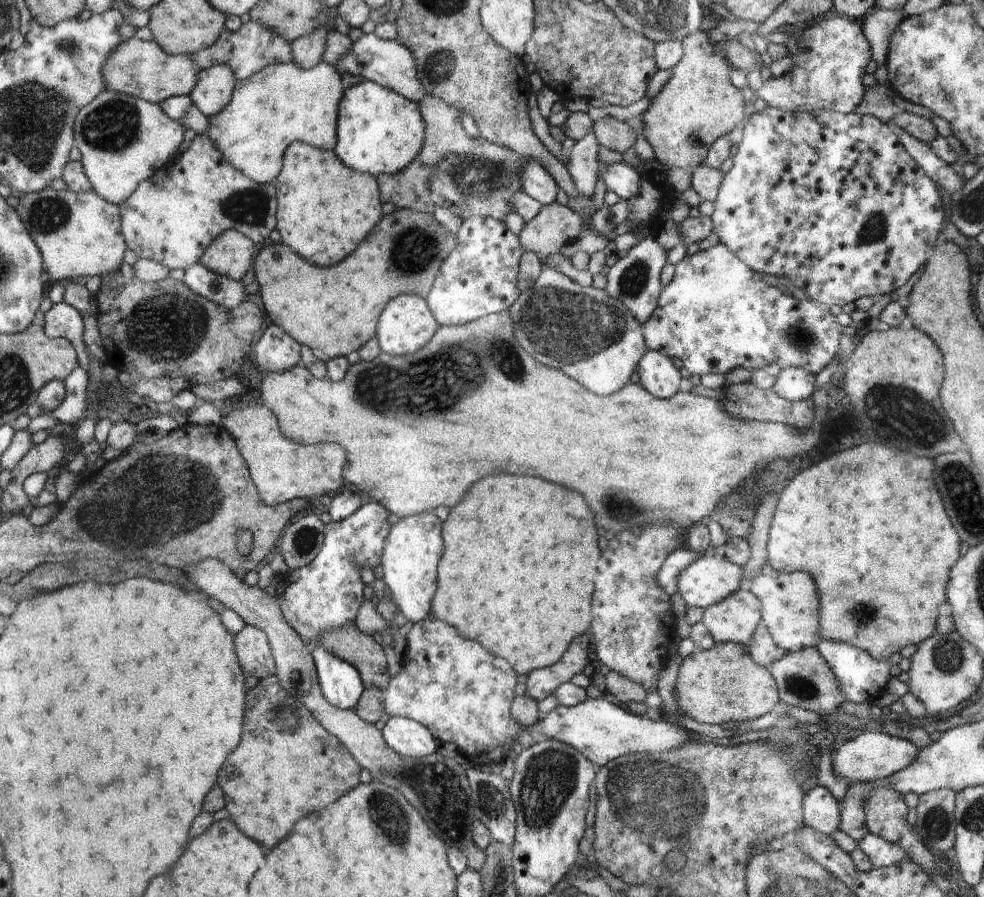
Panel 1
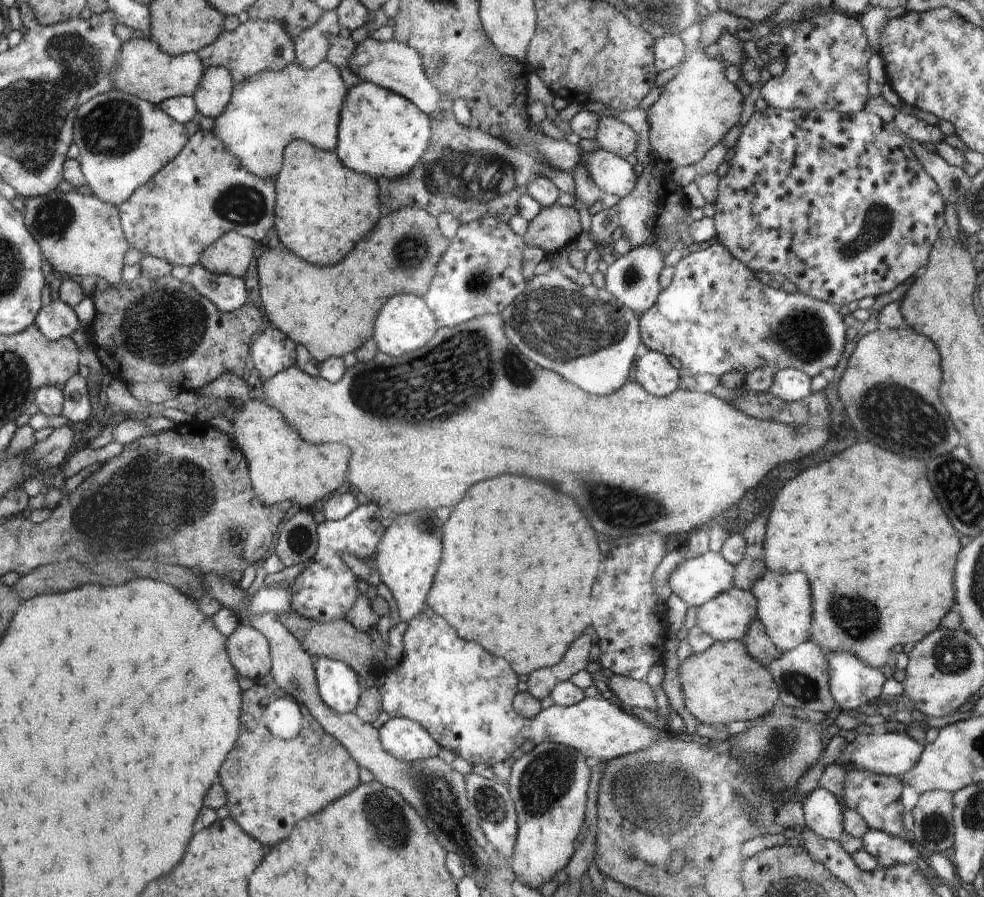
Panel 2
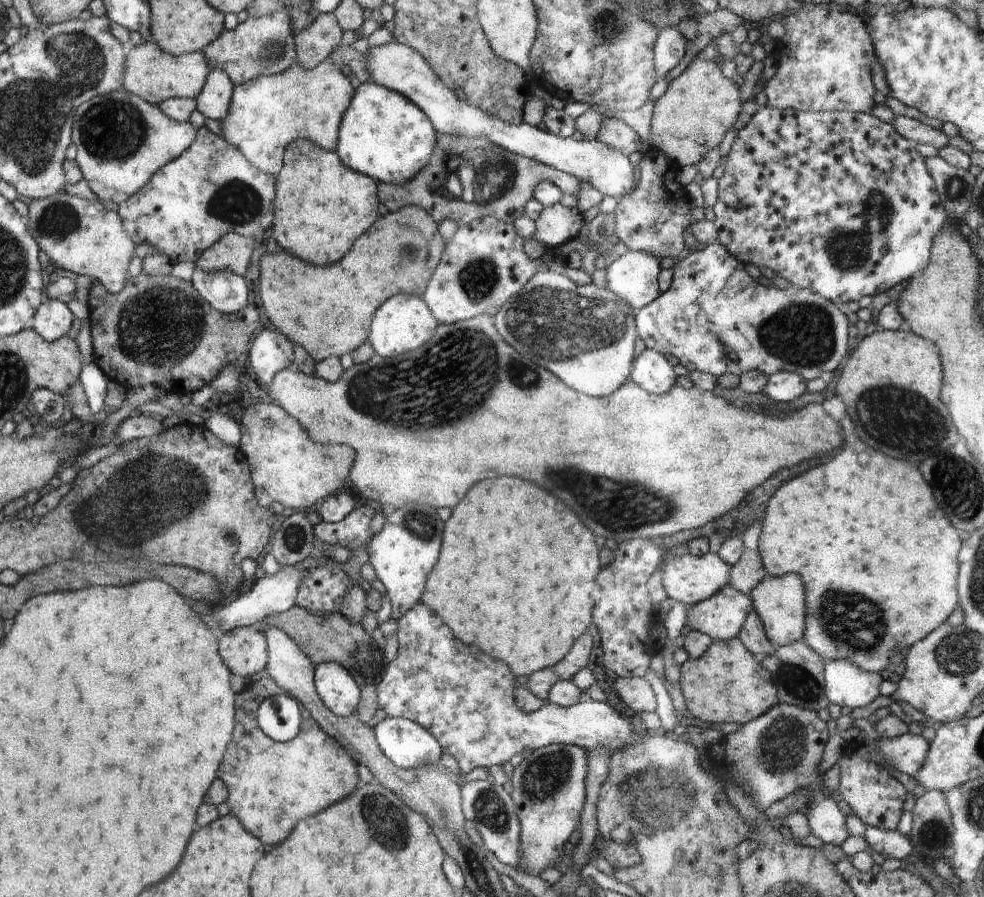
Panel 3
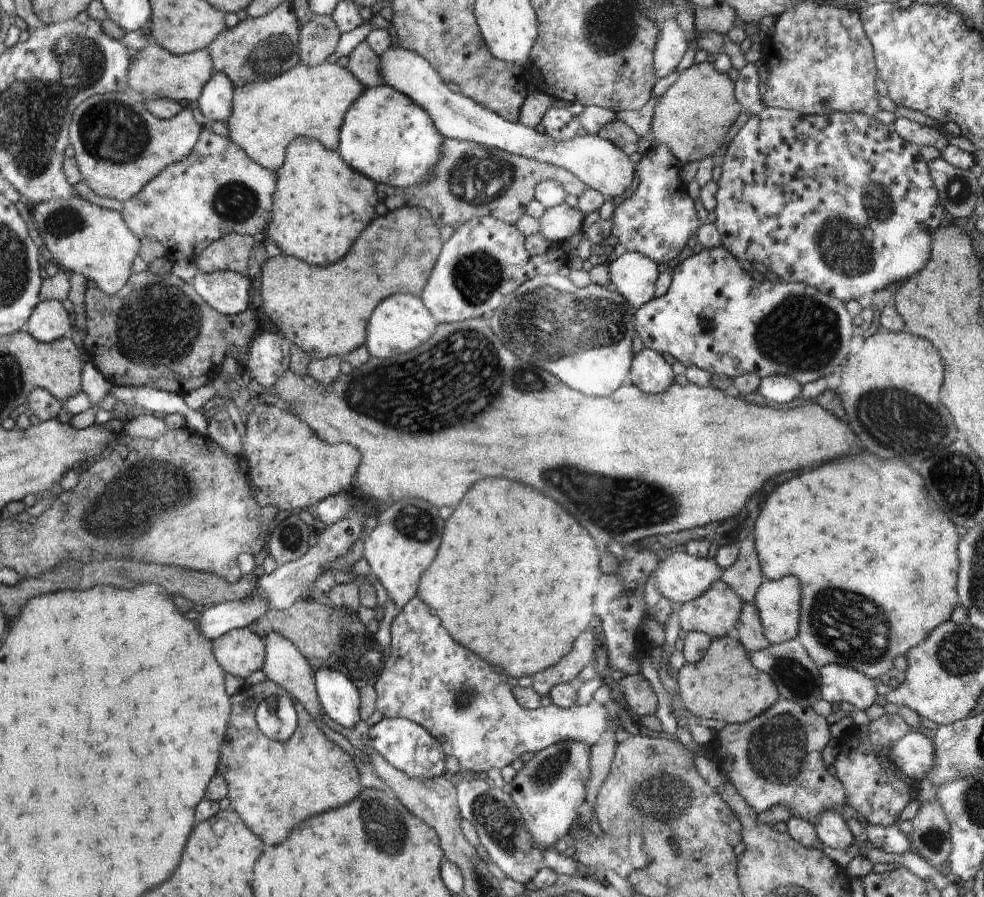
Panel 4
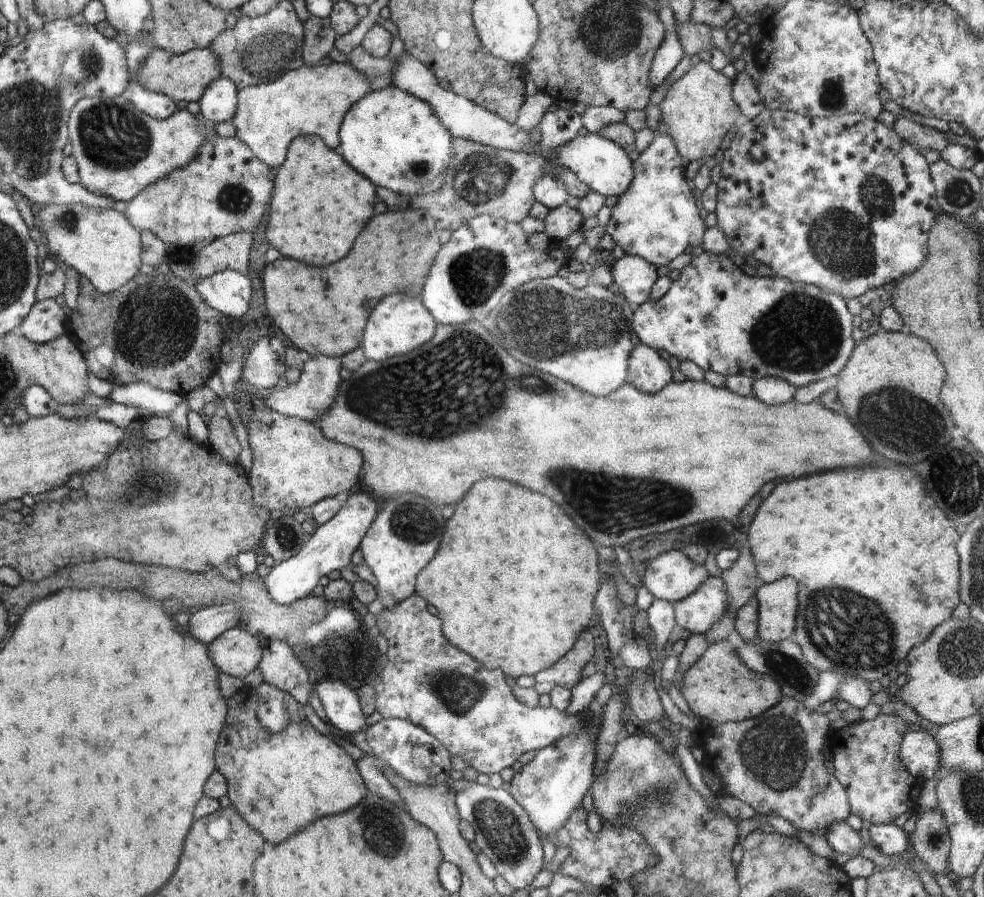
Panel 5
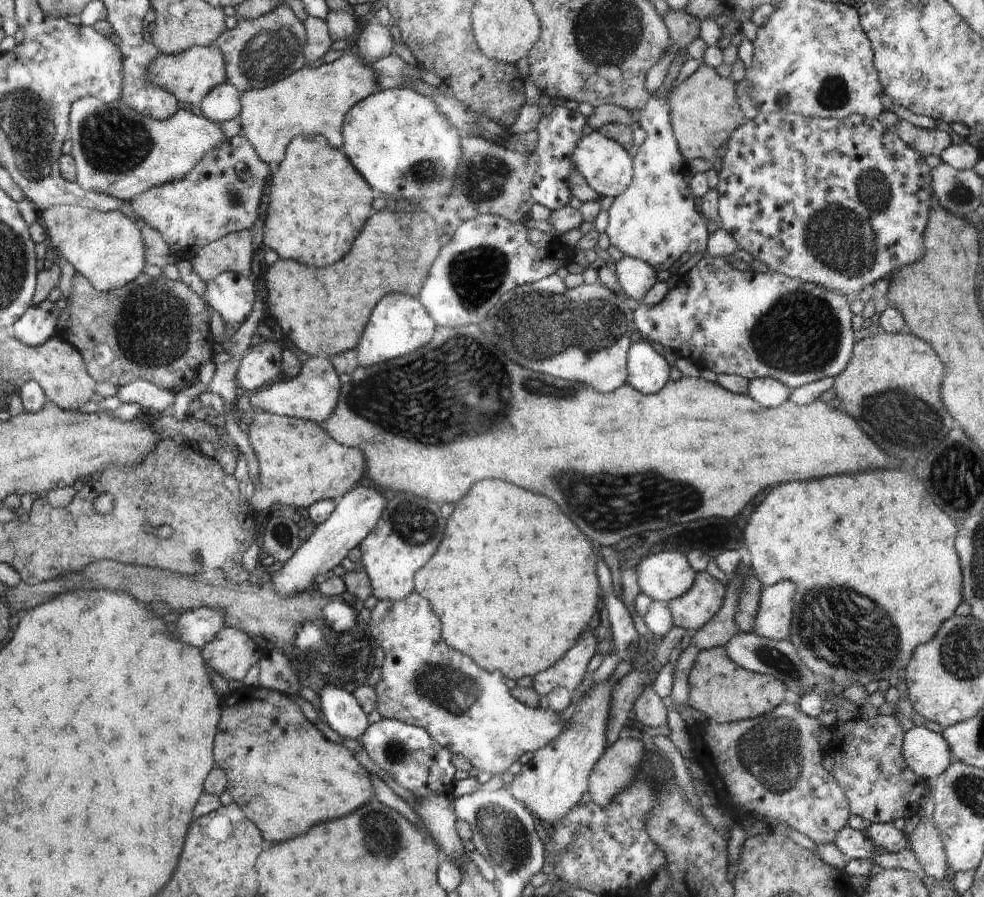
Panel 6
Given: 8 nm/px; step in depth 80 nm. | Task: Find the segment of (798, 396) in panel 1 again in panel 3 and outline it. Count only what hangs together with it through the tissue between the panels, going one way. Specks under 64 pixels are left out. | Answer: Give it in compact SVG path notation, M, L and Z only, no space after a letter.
M780 371L768 377L763 394L775 402L792 402L807 390L807 382L795 372Z

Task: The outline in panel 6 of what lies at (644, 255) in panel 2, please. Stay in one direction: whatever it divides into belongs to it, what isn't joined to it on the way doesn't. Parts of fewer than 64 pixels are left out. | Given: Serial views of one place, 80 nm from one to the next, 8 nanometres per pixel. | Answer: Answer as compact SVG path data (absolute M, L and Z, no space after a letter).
M624 255L616 264L615 264L615 273L620 283L621 290L624 292L624 296L632 298L639 303L642 302L643 298L646 296L646 293L654 284L656 284L656 270L652 268L646 261L629 257Z

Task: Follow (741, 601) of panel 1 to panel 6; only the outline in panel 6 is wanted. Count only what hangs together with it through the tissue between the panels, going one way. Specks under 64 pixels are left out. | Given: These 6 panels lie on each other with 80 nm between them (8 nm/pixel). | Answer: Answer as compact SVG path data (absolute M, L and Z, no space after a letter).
M699 571L690 590L668 602L674 626L701 629L720 610L726 589L706 571Z

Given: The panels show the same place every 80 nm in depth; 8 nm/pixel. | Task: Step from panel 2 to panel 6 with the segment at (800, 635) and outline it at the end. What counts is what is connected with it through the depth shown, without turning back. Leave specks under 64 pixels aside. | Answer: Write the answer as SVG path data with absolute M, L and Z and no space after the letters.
M791 580L763 586L752 632L777 641L789 640L794 595L795 584Z

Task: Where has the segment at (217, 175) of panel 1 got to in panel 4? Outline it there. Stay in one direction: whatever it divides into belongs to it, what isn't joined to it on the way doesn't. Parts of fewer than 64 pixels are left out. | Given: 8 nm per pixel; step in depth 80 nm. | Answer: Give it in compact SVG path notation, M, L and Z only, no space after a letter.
M206 125L201 130L192 154L166 167L142 187L140 194L123 201L121 215L134 236L139 239L153 238L160 242L172 263L177 260L196 263L198 255L224 235L238 233L254 236L264 230L266 222L270 220L268 212L273 208L272 194L275 194L274 186L277 186L276 175L254 161L245 149L234 144L229 137L218 136Z

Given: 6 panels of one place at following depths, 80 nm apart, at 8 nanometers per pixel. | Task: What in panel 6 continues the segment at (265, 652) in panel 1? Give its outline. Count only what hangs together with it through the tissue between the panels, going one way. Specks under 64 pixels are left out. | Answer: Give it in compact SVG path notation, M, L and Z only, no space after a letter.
M222 627L211 643L201 650L204 659L226 680L242 680L250 666L260 658L260 652L248 633L241 629Z

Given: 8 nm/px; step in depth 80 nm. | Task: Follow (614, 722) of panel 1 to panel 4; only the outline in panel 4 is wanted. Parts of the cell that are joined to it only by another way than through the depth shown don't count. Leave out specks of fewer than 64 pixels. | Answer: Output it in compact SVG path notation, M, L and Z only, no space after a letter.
M417 594L394 618L390 628L391 652L384 659L384 670L375 683L377 694L376 708L384 717L404 717L422 725L445 747L447 756L458 760L461 770L476 773L487 772L490 768L504 768L520 758L524 752L538 752L552 743L581 743L589 747L603 741L605 735L618 739L624 735L619 724L616 730L609 730L613 718L608 715L607 706L592 699L587 705L574 705L570 708L548 706L539 709L525 709L514 700L508 686L508 676L504 668L494 668L474 652L466 650L450 638L442 627L440 618Z

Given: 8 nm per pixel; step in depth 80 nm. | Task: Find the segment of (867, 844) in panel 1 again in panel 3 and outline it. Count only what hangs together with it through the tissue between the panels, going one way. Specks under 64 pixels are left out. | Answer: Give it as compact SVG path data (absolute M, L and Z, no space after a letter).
M867 826L863 837L868 846L876 852L880 852L885 860L909 860L915 856L915 851L910 842L909 835L902 835L898 830L889 831L878 827Z

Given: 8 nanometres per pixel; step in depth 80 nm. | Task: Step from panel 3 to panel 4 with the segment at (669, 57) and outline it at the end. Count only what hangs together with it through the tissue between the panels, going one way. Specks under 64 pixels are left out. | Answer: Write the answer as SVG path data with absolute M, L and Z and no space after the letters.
M672 18L666 19L660 28L659 39L653 52L653 66L658 79L674 71L688 44L688 36L677 21Z

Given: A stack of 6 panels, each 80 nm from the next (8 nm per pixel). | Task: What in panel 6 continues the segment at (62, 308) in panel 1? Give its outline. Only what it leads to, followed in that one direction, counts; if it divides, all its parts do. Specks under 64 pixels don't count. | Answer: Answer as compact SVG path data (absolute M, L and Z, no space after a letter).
M43 300L13 324L14 336L24 344L40 346L54 336L54 322L59 322L56 303Z

